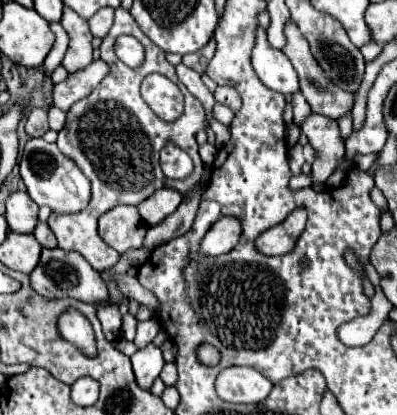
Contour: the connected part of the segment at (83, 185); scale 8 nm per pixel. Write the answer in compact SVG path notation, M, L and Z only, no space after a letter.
M31 138L23 148L19 168L27 192L37 206L49 206L53 212L61 212L61 214L81 212L89 206L91 202L89 178L77 168L77 164L71 158L67 158L57 148L57 144L49 144L43 138Z

